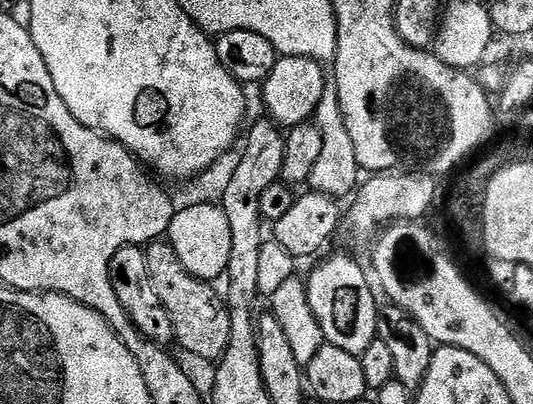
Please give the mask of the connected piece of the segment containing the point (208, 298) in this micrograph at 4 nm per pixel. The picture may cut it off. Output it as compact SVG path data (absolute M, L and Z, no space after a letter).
M153 241L144 250L144 255L150 284L154 284L154 292L158 292L158 300L162 300L162 308L166 308L170 316L175 345L180 345L188 354L197 354L198 357L205 358L209 364L215 363L230 344L230 312L225 299L221 295L220 298L216 295L217 287L213 283L204 282L201 278L186 272L171 242Z

